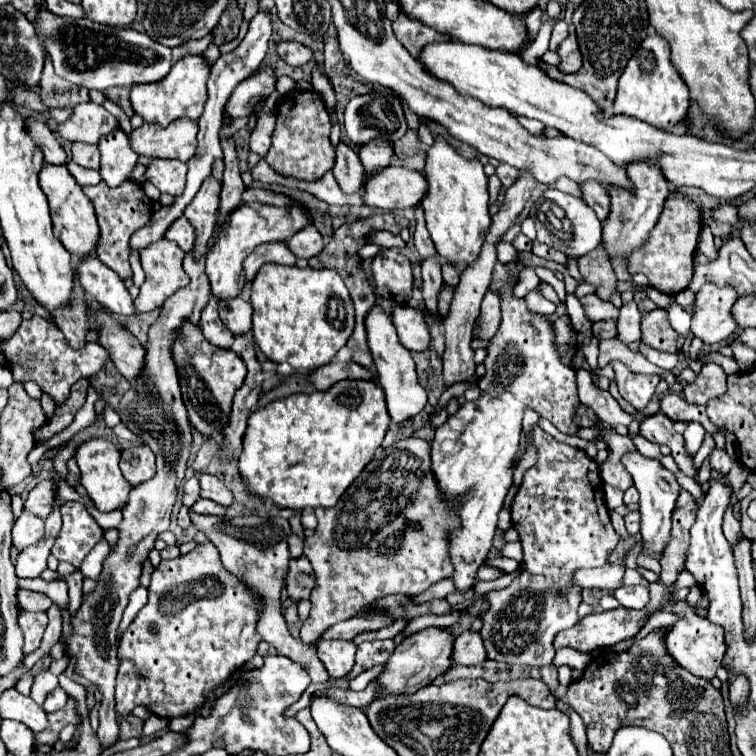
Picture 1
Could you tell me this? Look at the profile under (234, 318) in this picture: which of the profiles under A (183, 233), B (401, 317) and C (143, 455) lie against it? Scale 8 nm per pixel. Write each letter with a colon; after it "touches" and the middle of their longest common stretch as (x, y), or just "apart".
A: apart
B: apart
C: apart

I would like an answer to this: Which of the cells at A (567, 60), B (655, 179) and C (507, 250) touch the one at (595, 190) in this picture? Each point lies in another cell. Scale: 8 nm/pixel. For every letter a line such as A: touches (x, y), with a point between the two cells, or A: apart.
A: apart
B: touches (609, 205)
C: apart

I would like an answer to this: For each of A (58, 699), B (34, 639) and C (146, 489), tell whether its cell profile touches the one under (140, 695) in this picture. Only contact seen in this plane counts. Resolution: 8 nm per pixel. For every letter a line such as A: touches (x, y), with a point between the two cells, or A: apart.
A: apart
B: apart
C: touches (115, 678)

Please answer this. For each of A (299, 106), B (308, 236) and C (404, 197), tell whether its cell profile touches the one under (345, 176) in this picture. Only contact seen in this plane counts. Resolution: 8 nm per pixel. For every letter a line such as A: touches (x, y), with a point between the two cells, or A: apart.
A: touches (334, 160)
B: apart
C: touches (364, 182)

